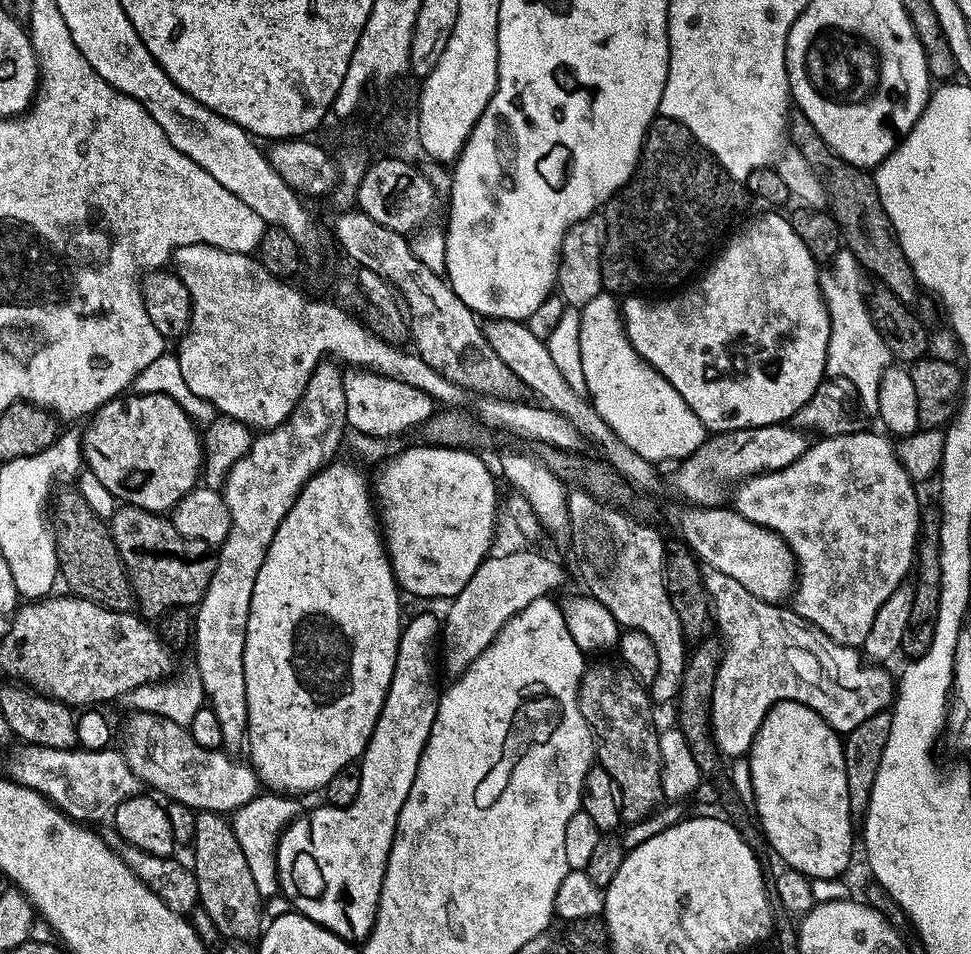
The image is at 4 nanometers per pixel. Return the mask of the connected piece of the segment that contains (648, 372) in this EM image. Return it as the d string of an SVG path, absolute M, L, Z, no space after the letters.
M603 290L580 309L582 369L592 405L606 426L642 458L683 461L704 443L706 429L686 406L686 398L636 353L624 333L622 310L616 300Z

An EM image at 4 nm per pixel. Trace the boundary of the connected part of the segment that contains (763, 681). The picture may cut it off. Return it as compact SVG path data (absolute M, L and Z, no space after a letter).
M709 567L703 569L703 574L704 585L714 609L714 624L720 627L719 635L726 645L710 701L710 727L721 756L733 758L749 755L752 740L762 726L762 718L766 718L768 711L779 700L793 700L810 706L810 710L817 712L835 732L841 734L854 731L862 726L862 722L866 722L866 718L893 707L894 676L884 669L887 667L872 662L860 665L862 656L855 647L825 643L809 625L797 622L795 611L787 607L784 609L780 604L767 604L762 598L754 598L754 594L750 594L742 582L730 578L730 574L722 574L722 570Z

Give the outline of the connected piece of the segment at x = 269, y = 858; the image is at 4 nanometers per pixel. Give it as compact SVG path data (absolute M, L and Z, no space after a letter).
M262 792L232 814L231 822L235 838L242 849L242 854L249 863L250 874L258 888L261 899L268 899L279 893L277 878L276 846L284 829L299 815L304 808L294 796L281 793Z

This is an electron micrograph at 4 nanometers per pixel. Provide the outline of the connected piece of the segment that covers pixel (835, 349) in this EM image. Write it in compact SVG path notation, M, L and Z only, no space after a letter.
M847 250L837 252L830 267L832 277L826 280L822 288L824 304L832 324L824 371L829 377L851 387L865 413L875 414L878 410L878 386L882 382L882 374L890 366L890 357L886 342L882 342L882 334L878 334L872 315L868 312L866 288L864 292L866 276L854 254Z

